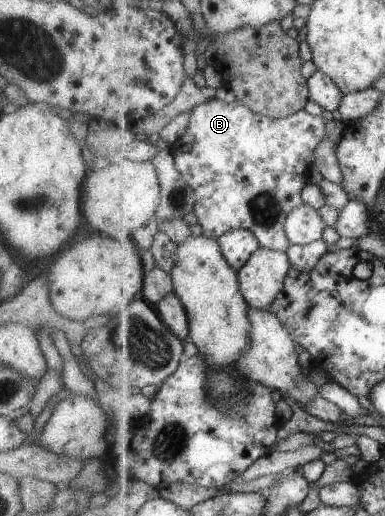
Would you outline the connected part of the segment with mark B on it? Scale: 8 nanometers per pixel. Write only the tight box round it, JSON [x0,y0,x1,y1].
[173,99,327,252]

